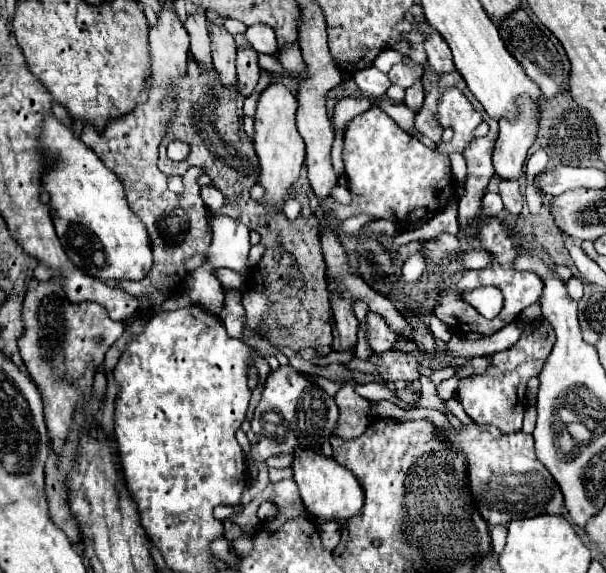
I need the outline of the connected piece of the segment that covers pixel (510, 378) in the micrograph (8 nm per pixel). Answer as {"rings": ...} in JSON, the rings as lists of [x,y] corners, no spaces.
{"rings":[[[539,319],[537,331],[525,333],[521,341],[515,343],[515,347],[509,347],[507,351],[495,353],[491,365],[483,375],[471,375],[459,381],[457,397],[463,403],[465,413],[479,425],[495,425],[501,433],[517,433],[521,431],[521,419],[527,409],[527,399],[525,399],[525,387],[527,381],[533,375],[539,375],[543,369],[551,347],[555,343],[555,333],[553,327],[545,321]]]}

